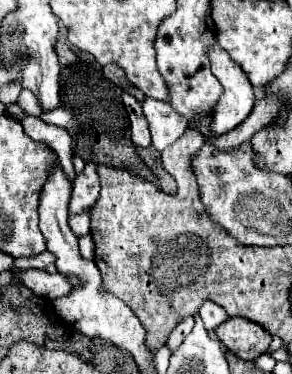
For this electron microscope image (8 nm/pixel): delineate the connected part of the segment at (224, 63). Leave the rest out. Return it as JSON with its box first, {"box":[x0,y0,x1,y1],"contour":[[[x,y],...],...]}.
{"box":[207,42,255,136],"contour":[[[215,42],[207,48],[207,56],[211,60],[211,70],[223,86],[223,94],[213,108],[213,124],[211,130],[215,136],[233,130],[241,124],[255,104],[253,86],[247,74],[231,60],[231,56]]]}

